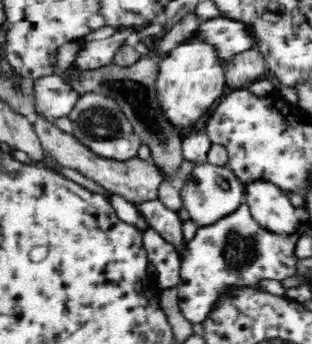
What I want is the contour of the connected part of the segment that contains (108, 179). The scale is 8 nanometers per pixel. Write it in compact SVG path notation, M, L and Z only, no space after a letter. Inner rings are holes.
M32 117L33 128L40 140L43 151L54 158L60 165L75 169L78 173L94 183L101 185L105 190L125 197L135 206L140 203L158 199L158 189L166 177L154 164L148 164L140 158L134 157L128 161L114 161L104 159L90 151L76 136L62 131L53 122L44 121L41 117Z

